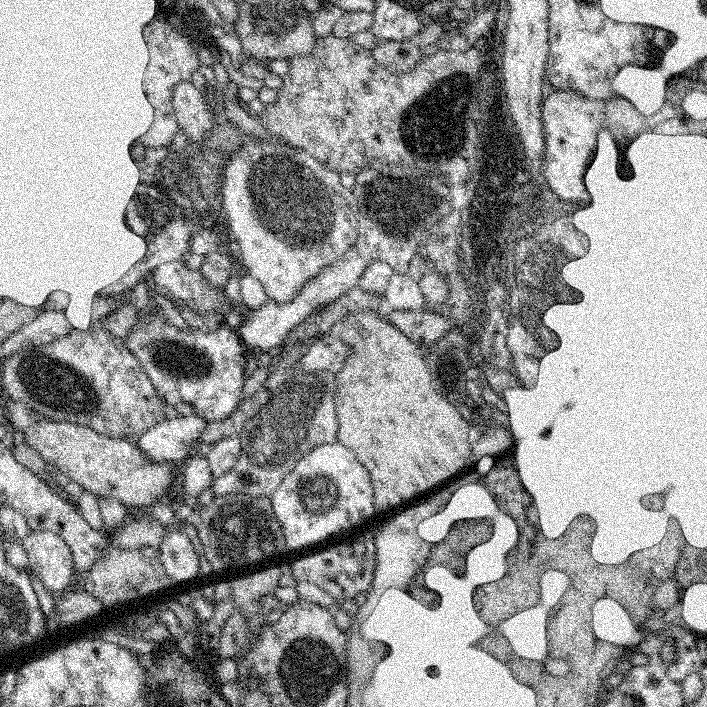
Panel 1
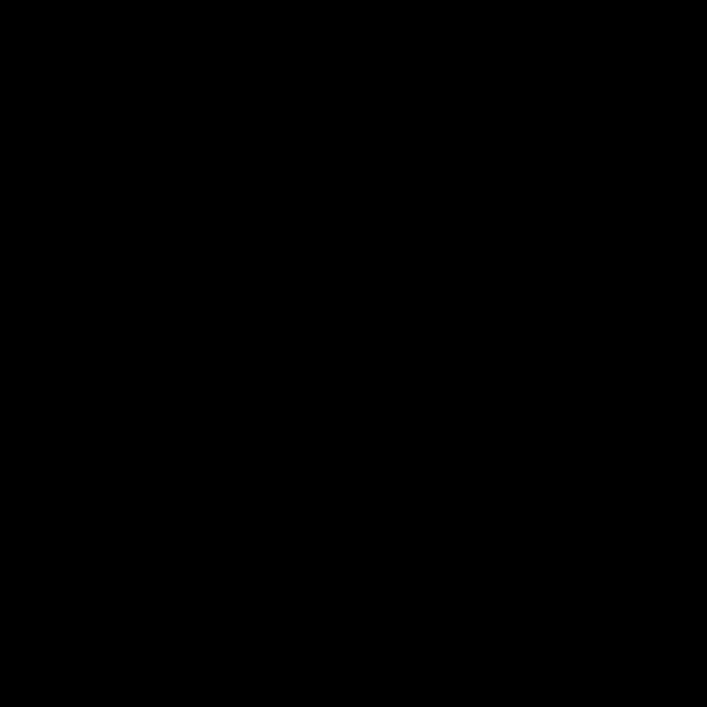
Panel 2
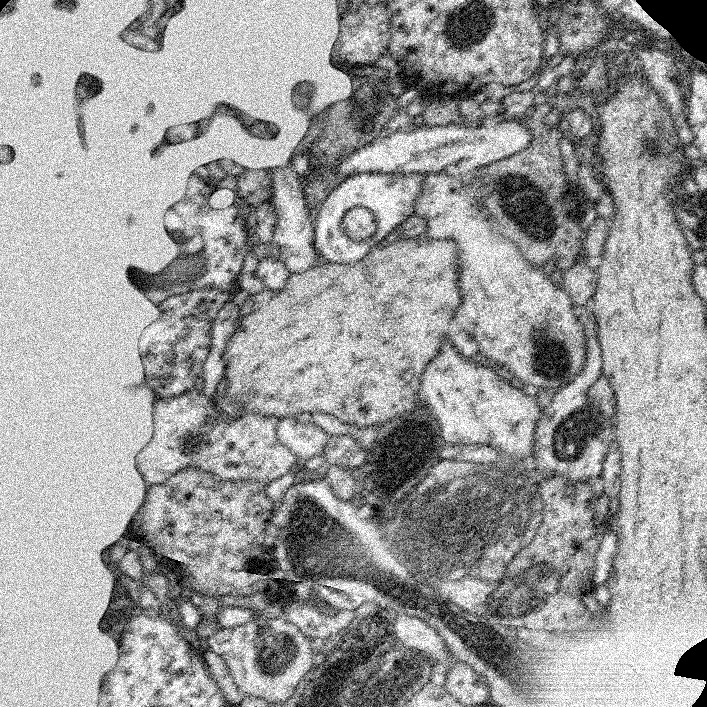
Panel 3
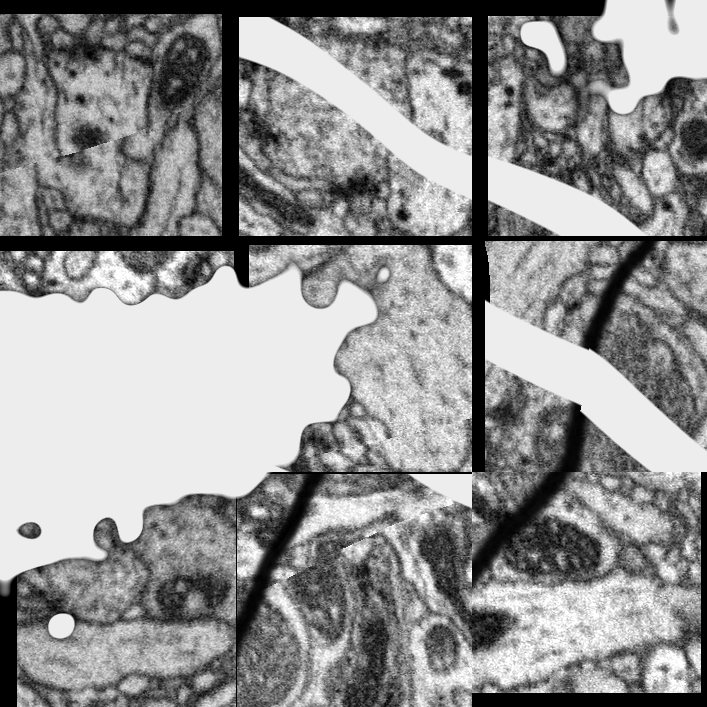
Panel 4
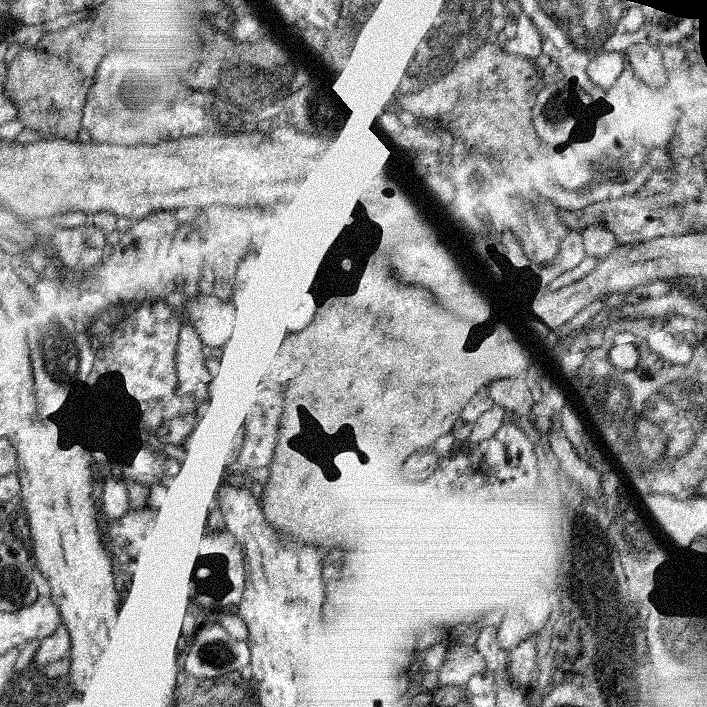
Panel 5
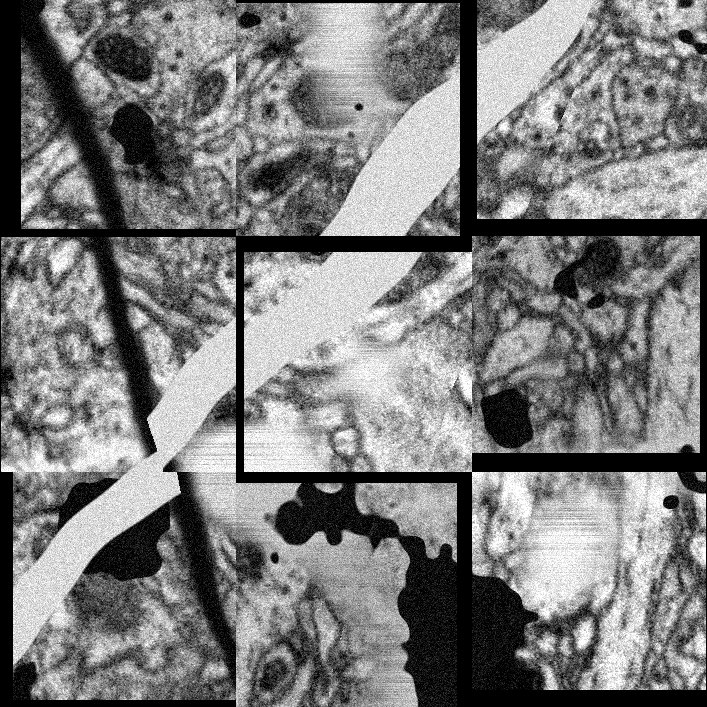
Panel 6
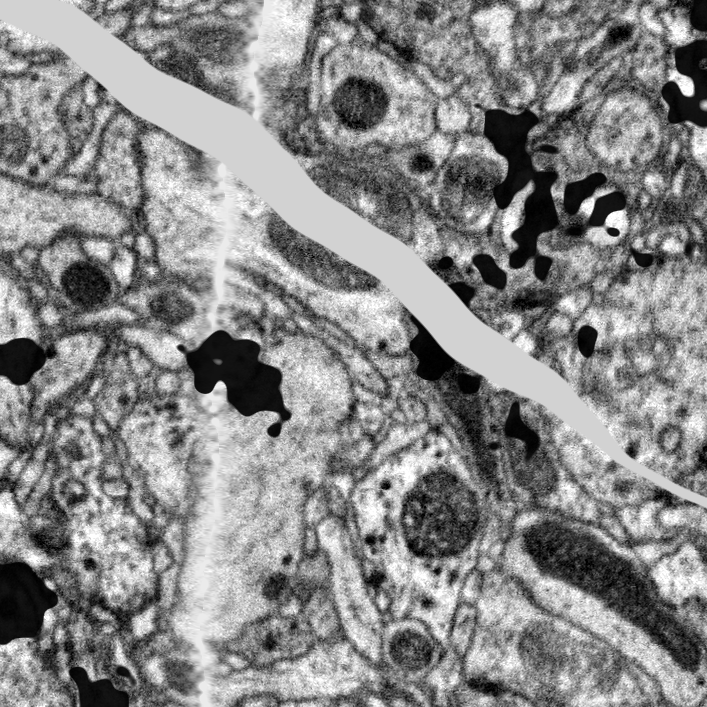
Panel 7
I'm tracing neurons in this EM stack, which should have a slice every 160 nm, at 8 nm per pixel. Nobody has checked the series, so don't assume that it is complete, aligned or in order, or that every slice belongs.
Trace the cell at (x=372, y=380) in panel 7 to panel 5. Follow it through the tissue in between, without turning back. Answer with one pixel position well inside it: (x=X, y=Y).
(x=514, y=393)

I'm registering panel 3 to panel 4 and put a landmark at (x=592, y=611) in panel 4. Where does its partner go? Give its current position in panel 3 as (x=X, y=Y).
(x=442, y=212)

